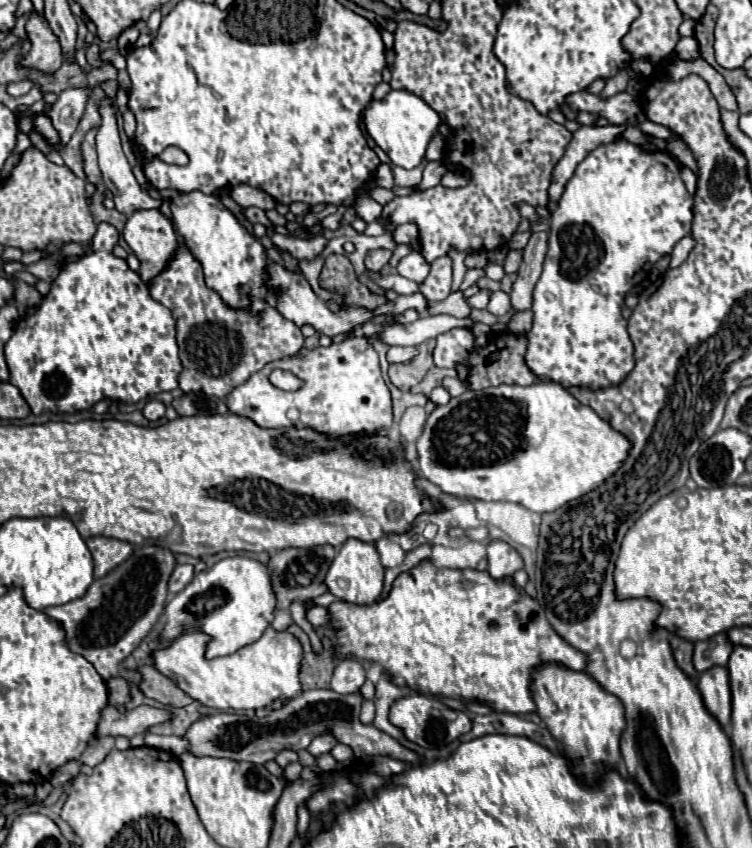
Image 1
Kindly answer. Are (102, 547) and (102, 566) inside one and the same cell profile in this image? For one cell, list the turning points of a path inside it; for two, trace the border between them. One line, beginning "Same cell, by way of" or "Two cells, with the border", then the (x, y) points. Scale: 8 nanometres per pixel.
Same cell, by way of (107, 556)

